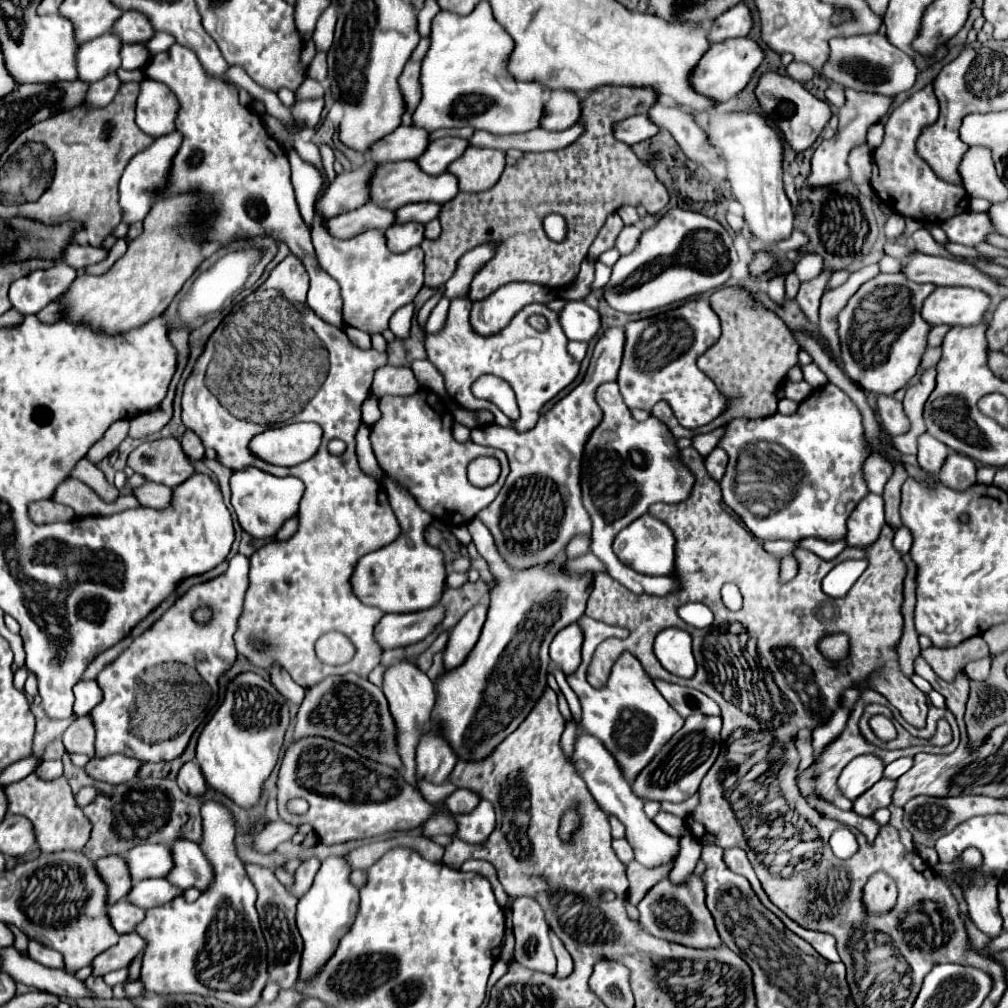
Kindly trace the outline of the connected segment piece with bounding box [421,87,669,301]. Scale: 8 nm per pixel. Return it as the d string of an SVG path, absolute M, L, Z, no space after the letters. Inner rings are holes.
M599 87L589 97L583 99L583 113L581 123L585 125L585 133L569 147L545 153L525 153L523 159L517 161L515 167L505 167L501 179L489 189L481 193L459 193L455 199L443 205L443 213L439 215L443 233L437 241L425 239L421 243L424 251L424 284L429 287L444 285L455 273L458 261L462 255L457 255L458 247L477 247L481 243L501 241L497 247L497 255L489 261L477 275L474 275L470 284L470 298L472 300L487 299L495 293L501 285L513 281L527 281L547 285L551 289L561 289L571 283L577 273L581 261L587 257L587 251L597 237L599 229L603 227L605 219L615 213L623 205L643 205L647 213L655 215L669 203L669 193L665 185L655 177L655 171L645 165L627 143L621 143L613 137L613 127L639 113L647 113L649 107L657 101L657 93L653 89L631 89L631 87ZM547 213L559 213L567 219L567 239L563 243L551 241L543 231L543 217Z

